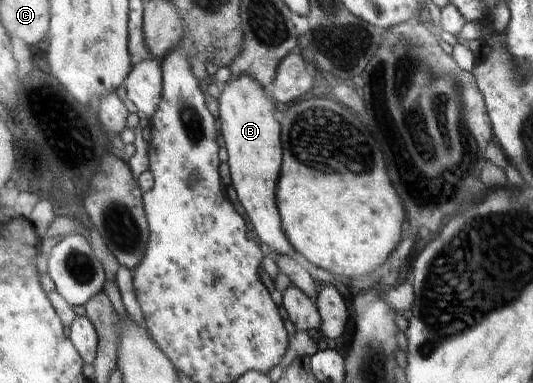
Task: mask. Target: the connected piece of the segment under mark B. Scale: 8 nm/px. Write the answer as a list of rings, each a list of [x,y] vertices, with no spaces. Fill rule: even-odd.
[[[251,76],[231,78],[221,88],[218,98],[219,120],[221,122],[221,136],[225,142],[225,150],[229,156],[229,165],[232,186],[236,190],[239,202],[251,220],[253,232],[257,238],[267,244],[272,252],[277,254],[293,255],[294,246],[291,246],[286,231],[281,226],[275,190],[282,167],[281,132],[279,124],[273,116],[273,100],[265,98],[263,86]]]

